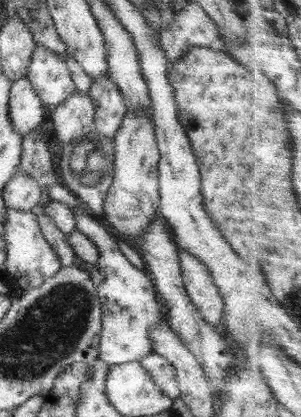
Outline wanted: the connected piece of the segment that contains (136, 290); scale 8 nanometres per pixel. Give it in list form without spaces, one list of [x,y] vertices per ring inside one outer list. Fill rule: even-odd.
[[[80,207],[72,210],[76,219],[76,231],[85,234],[96,246],[99,260],[90,268],[92,284],[95,284],[102,311],[98,359],[108,365],[140,361],[153,352],[149,338],[150,329],[165,320],[165,308],[158,298],[148,273],[132,264],[118,248],[116,239],[100,224],[97,217],[89,215]]]

